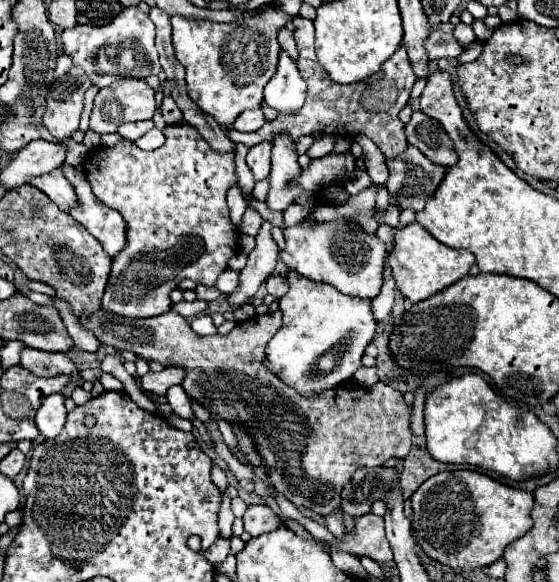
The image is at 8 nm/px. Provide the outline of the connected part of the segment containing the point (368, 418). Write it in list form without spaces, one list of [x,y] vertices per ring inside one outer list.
[[[94,312],[82,314],[82,328],[90,330],[102,344],[114,346],[116,350],[130,350],[142,358],[150,358],[160,362],[162,366],[178,366],[184,370],[182,388],[184,392],[204,406],[206,410],[214,410],[220,418],[230,422],[232,426],[242,426],[256,444],[256,452],[262,456],[264,468],[268,470],[270,482],[278,492],[282,492],[296,508],[316,510],[316,516],[326,516],[334,506],[340,504],[340,492],[350,482],[356,468],[366,466],[382,466],[388,458],[404,458],[414,442],[414,434],[410,428],[412,406],[406,404],[402,392],[392,388],[386,382],[376,382],[370,390],[354,384],[350,390],[344,384],[338,388],[328,388],[322,392],[314,392],[312,396],[302,396],[292,386],[284,384],[266,364],[266,346],[272,336],[282,326],[280,312],[268,312],[264,316],[256,316],[238,322],[230,334],[214,334],[214,336],[198,336],[186,318],[176,312],[166,312],[154,318],[124,318],[110,316],[110,312]]]

